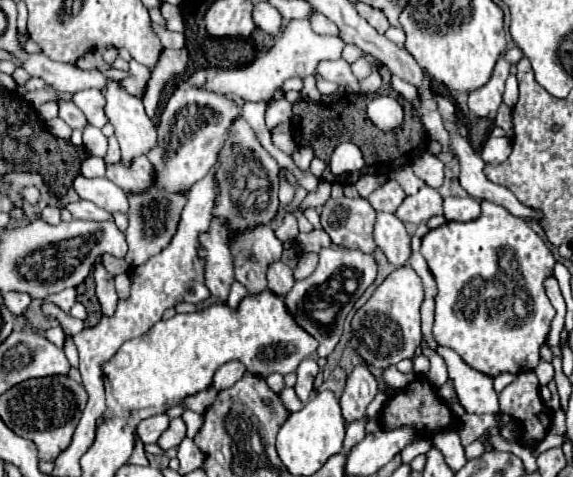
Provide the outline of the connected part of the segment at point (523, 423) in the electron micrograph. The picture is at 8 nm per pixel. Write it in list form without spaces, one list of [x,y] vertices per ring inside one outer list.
[[[532,371],[520,373],[518,379],[500,393],[500,411],[520,423],[520,445],[530,451],[536,451],[550,431],[552,413],[540,399],[540,383]]]

